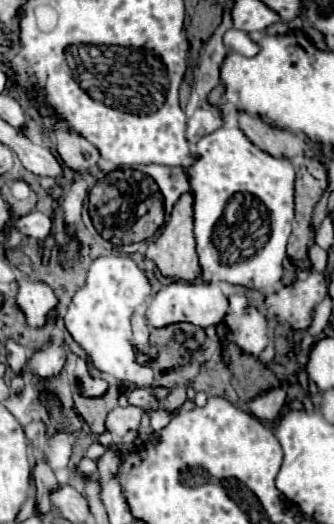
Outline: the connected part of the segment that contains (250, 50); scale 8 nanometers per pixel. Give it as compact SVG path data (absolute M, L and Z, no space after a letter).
M230 28L226 34L224 34L224 44L226 48L242 54L242 56L254 56L258 54L258 44L254 42L254 38L242 30L234 30Z

